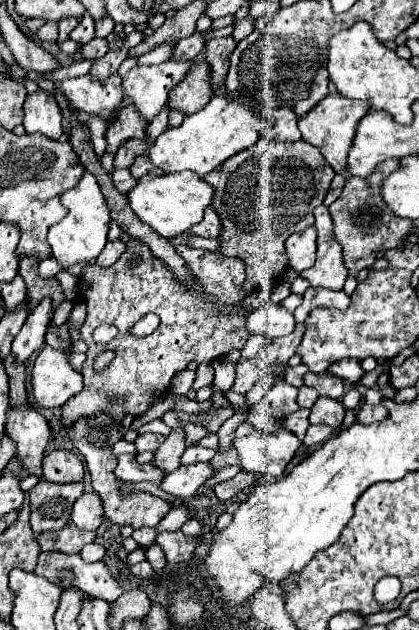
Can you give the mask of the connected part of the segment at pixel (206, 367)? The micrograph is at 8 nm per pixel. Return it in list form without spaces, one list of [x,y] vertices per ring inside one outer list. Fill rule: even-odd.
[[[199,363],[197,367],[197,379],[193,383],[193,389],[197,391],[199,387],[207,387],[213,381],[213,367],[209,363]]]

